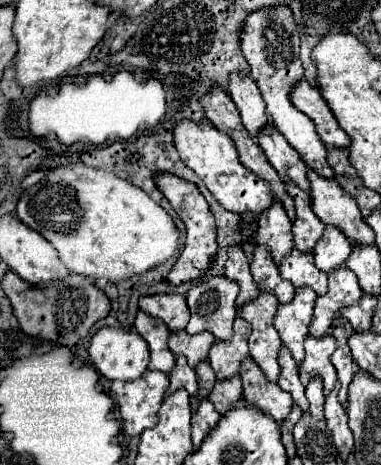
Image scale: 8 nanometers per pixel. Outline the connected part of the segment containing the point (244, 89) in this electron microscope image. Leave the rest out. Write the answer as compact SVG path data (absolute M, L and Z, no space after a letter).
M231 73L227 91L241 113L245 129L251 137L257 137L259 131L269 125L265 101L259 93L257 83L247 73Z

